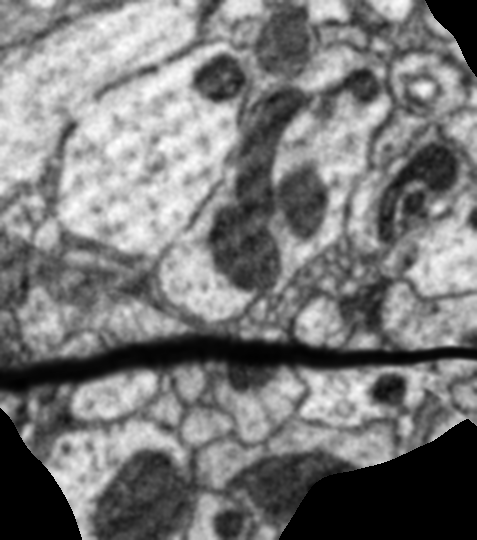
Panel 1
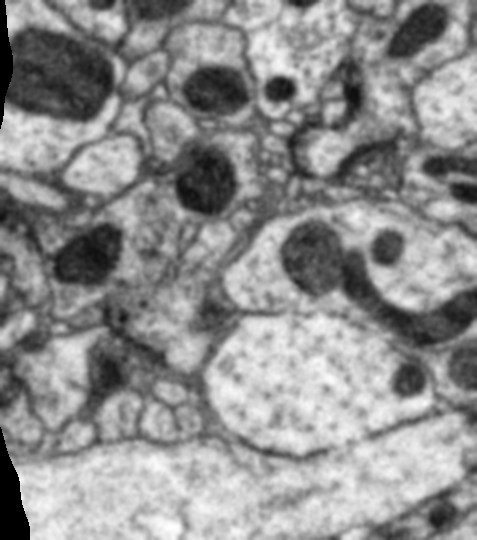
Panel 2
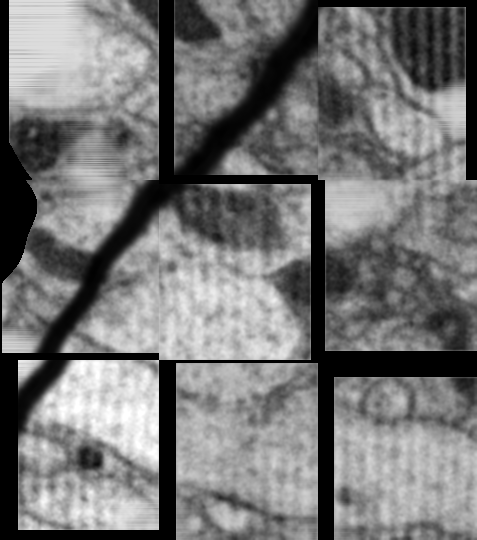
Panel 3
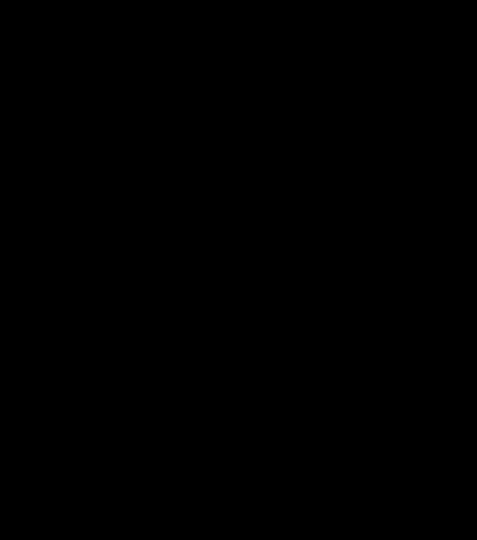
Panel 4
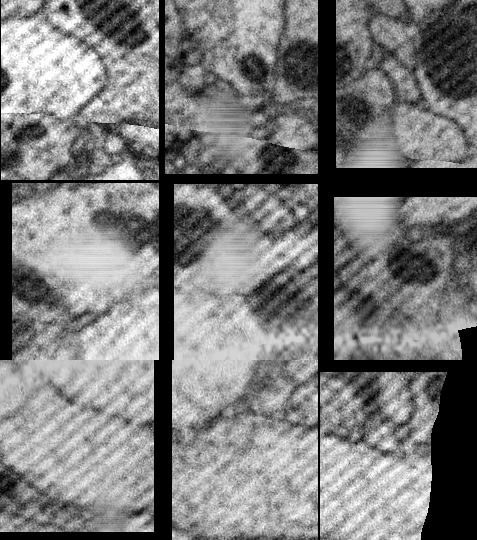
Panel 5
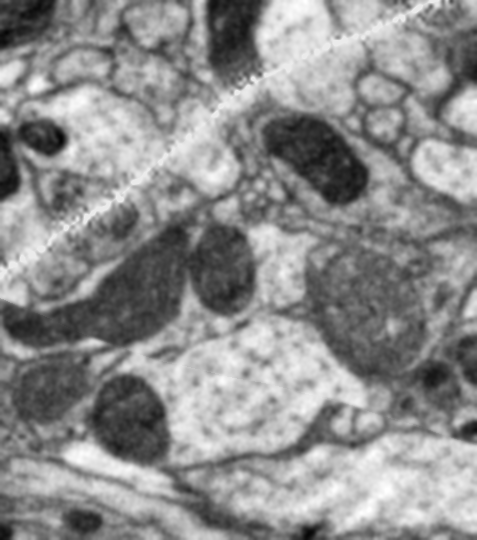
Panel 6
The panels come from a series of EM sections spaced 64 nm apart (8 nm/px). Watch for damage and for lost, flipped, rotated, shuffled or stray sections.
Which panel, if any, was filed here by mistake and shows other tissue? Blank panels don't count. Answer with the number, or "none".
none

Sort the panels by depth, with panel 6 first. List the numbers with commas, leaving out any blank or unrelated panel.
6, 1, 2, 5, 3

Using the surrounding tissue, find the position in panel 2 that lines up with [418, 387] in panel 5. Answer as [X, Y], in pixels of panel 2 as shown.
[37, 382]

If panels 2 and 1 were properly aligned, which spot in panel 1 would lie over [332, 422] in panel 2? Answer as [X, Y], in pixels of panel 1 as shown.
[147, 109]

